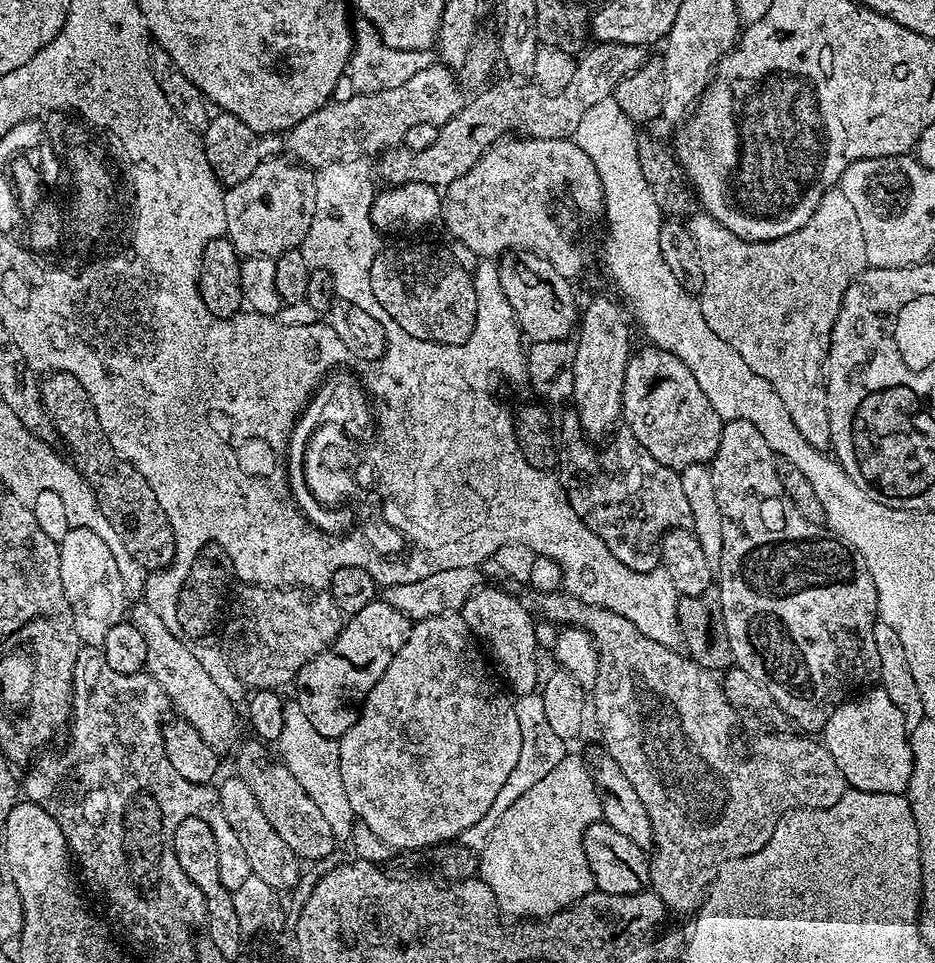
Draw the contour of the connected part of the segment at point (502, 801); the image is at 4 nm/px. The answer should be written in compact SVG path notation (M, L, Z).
M535 692L517 697L514 706L518 726L521 727L521 753L518 756L517 765L514 766L513 773L506 778L506 783L499 790L497 797L494 798L494 803L490 806L490 810L474 826L458 837L459 843L465 845L473 852L479 852L484 848L485 842L487 842L491 831L498 824L499 819L510 810L511 806L514 806L515 802L518 802L519 798L522 798L522 795L526 794L535 783L546 778L546 775L550 774L551 770L554 770L554 767L562 762L562 758L568 755L567 743L551 729L550 722L547 721L545 703L542 702L539 693Z

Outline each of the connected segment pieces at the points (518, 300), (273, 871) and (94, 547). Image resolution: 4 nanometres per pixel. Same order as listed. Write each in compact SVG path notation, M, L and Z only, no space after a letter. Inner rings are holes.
M506 252L496 265L502 294L514 310L516 325L531 343L558 342L569 339L578 328L578 304L569 277L558 274L544 256L533 252Z
M235 774L229 776L229 780L219 781L221 784L218 811L224 816L230 829L234 830L234 834L238 834L238 842L242 850L246 850L246 858L252 867L252 875L275 888L278 893L284 894L287 888L292 888L299 882L302 861L294 854L294 850L290 850L290 846L286 846L286 842L282 842L278 830L270 826L270 821L266 819L266 814L262 814L262 806L258 806L258 798L254 798L250 786L246 786L246 782L242 782Z
M68 528L65 533L65 536L62 538L59 537L58 540L60 546L60 569L62 570L62 590L66 590L66 598L70 602L72 613L76 615L74 618L74 626L78 630L78 638L80 639L81 645L89 648L100 648L106 638L106 633L110 631L110 626L121 623L126 616L126 597L124 587L122 586L122 576L118 574L118 566L114 563L114 554L110 554L110 548L106 546L106 542L102 542L102 538L98 538L96 534L85 528Z

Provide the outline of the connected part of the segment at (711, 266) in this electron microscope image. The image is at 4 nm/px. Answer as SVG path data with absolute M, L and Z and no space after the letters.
M833 190L822 198L822 202L818 202L818 206L814 210L814 214L810 214L810 222L806 222L806 226L794 230L794 234L786 234L777 240L763 240L762 242L738 238L734 234L730 234L730 230L722 227L707 212L700 210L697 213L697 216L692 221L688 220L686 225L692 232L694 242L698 246L700 273L704 276L703 282L698 285L698 299L700 309L710 326L710 330L714 330L714 334L718 334L718 338L722 338L722 342L726 342L731 348L738 350L742 362L746 362L746 366L750 366L750 370L754 370L754 374L758 374L758 378L766 381L774 390L774 394L778 394L778 398L782 398L782 403L786 405L786 411L789 412L790 418L794 418L794 426L798 426L802 438L806 438L806 442L810 446L821 450L827 449L832 442L830 438L830 414L826 406L828 347L832 345L834 322L838 318L838 310L842 306L842 298L846 294L846 290L864 273L865 268L869 267L866 258L866 238L862 238L862 226L858 223L858 213L854 210L853 204L847 200L846 194L842 194L839 190Z

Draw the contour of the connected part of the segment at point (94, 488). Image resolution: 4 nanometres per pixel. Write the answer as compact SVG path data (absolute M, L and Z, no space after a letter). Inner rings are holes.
M50 372L41 379L40 393L48 411L48 417L52 419L52 424L56 428L57 437L68 443L67 455L70 457L72 467L84 477L94 498L98 498L98 506L102 506L102 514L106 514L119 540L126 545L127 552L148 572L158 572L167 568L176 557L174 530L158 498L154 498L154 490L150 490L146 478L142 478L142 474L138 474L138 470L134 470L130 462L123 460L114 450L114 446L110 446L110 442L105 438L102 426L98 422L94 402L90 402L90 396L86 394L82 382L78 382L78 378L74 378L69 372Z

